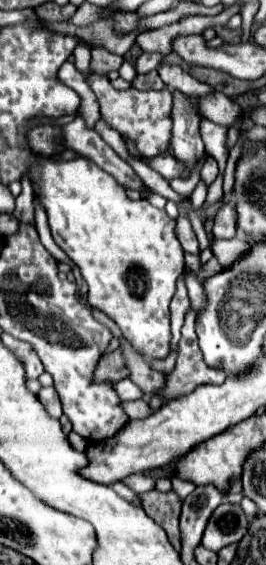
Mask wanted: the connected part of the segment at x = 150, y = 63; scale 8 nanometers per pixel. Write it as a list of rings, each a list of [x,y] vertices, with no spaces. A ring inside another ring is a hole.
[[[142,53],[136,59],[136,73],[148,73],[148,71],[156,69],[156,65],[158,65],[160,59],[162,59],[160,53]]]

